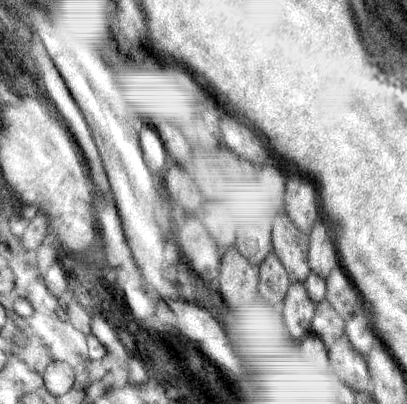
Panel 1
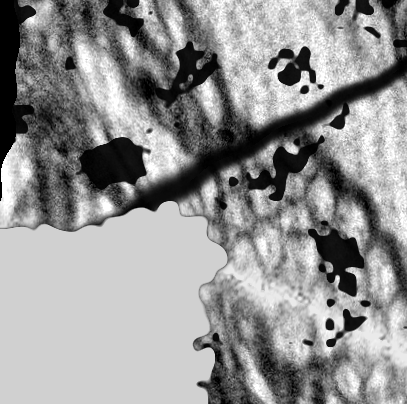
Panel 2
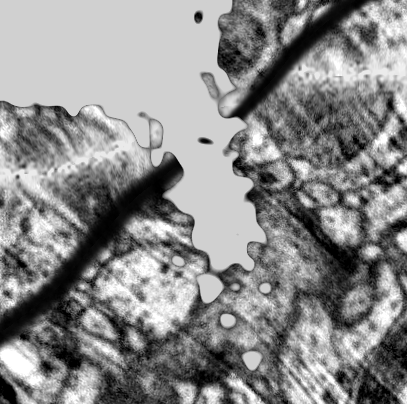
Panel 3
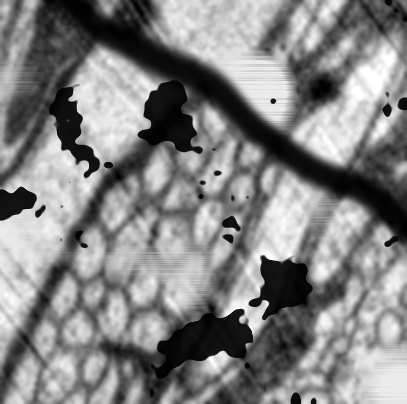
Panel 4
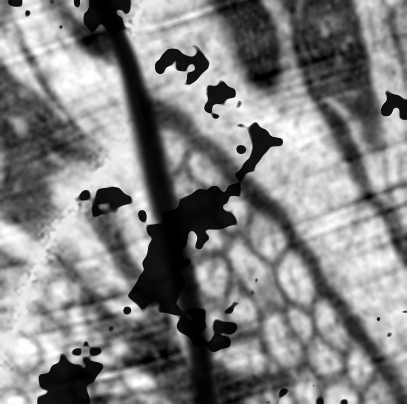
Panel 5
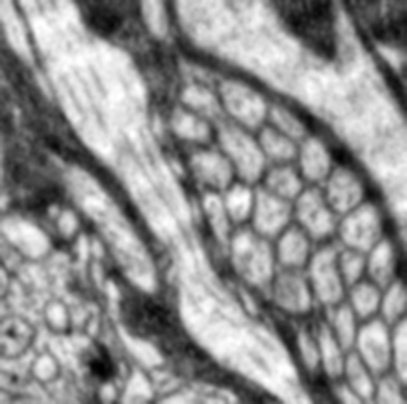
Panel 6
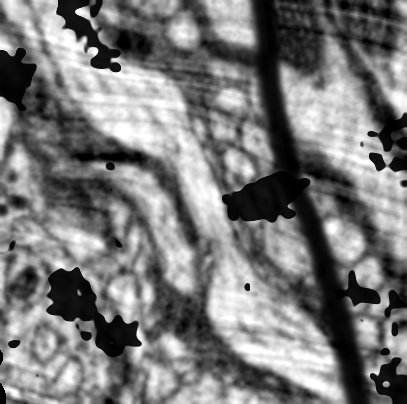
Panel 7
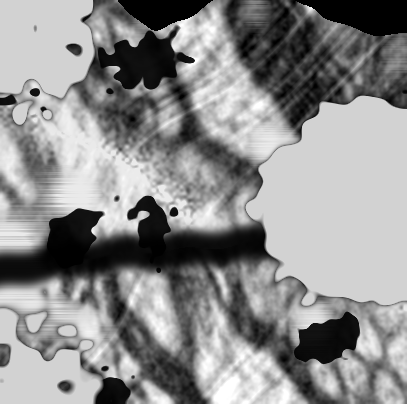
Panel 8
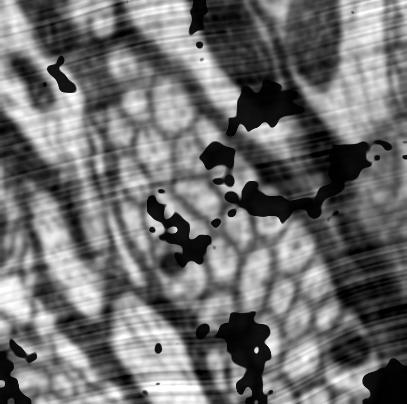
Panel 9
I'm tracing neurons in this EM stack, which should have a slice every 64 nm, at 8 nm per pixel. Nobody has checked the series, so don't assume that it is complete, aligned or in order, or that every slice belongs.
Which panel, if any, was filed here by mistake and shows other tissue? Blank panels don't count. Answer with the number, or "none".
3

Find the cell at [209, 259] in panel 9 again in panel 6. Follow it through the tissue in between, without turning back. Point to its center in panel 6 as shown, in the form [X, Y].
[292, 250]

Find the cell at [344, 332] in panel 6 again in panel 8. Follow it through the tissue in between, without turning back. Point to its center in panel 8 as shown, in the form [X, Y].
[368, 344]

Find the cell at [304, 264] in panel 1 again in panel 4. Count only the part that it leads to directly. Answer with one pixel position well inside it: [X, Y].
[129, 247]

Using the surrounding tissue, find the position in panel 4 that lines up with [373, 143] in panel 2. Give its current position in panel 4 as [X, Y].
[109, 124]

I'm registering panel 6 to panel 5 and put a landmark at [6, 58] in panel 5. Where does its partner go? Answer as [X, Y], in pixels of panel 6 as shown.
[7, 36]

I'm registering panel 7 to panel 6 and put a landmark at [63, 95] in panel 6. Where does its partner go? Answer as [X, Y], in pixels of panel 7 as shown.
[92, 113]

